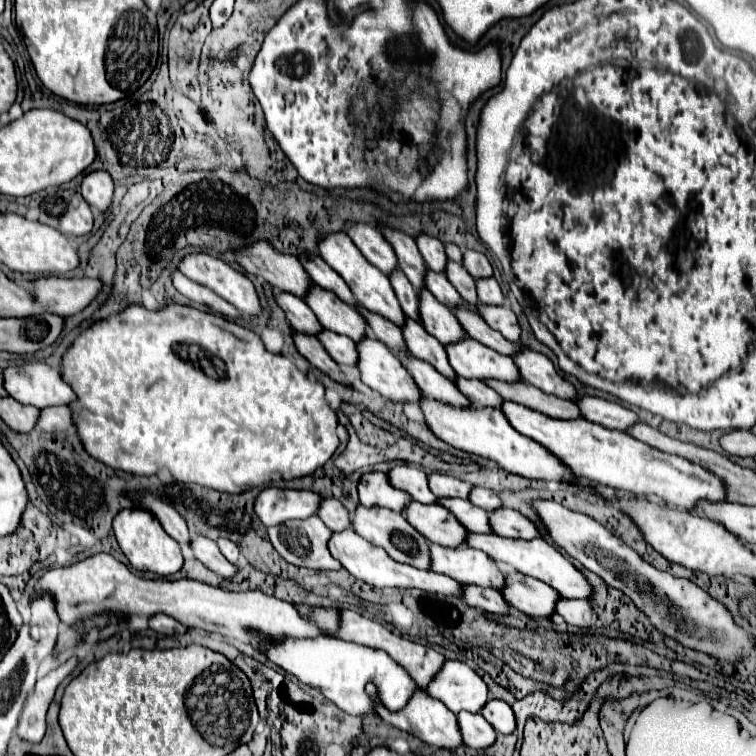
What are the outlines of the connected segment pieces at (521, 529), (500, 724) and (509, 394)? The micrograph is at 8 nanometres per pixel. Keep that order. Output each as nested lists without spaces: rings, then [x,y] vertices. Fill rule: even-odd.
[[[495,509],[489,513],[489,525],[495,535],[501,537],[519,537],[519,539],[533,539],[539,537],[537,527],[525,519],[521,513],[513,509]]]
[[[491,699],[479,713],[493,725],[499,735],[509,735],[515,731],[515,715],[505,701]]]
[[[487,379],[487,385],[491,389],[495,389],[503,399],[521,403],[547,417],[555,417],[555,419],[577,419],[579,417],[579,409],[575,407],[575,403],[559,399],[549,393],[543,393],[541,389],[527,385],[523,381],[507,383],[507,381],[497,381],[497,379]]]

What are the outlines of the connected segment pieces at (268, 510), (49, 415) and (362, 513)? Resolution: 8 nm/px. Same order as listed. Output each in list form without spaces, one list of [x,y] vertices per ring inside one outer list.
[[[265,487],[255,499],[255,515],[265,527],[279,525],[289,519],[307,519],[317,511],[321,495],[313,491],[295,491]]]
[[[47,407],[41,409],[41,415],[37,419],[37,427],[43,431],[65,431],[73,425],[71,413],[67,407]]]
[[[357,505],[355,513],[351,515],[351,525],[349,525],[357,535],[361,535],[363,539],[367,539],[369,543],[383,547],[389,557],[401,561],[401,563],[409,563],[413,567],[419,569],[427,569],[429,563],[429,555],[427,555],[427,543],[425,539],[411,527],[407,525],[407,521],[403,519],[403,513],[391,511],[391,509],[383,509],[383,507],[363,507]]]

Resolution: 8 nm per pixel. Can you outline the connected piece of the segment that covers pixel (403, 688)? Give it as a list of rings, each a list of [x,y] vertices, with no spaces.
[[[331,637],[319,639],[287,639],[287,643],[279,643],[279,647],[263,647],[263,653],[283,667],[287,673],[295,675],[305,685],[321,691],[331,703],[339,705],[349,715],[371,715],[373,701],[365,693],[367,683],[375,683],[379,689],[381,703],[391,709],[399,711],[405,707],[411,693],[417,689],[413,679],[403,671],[403,667],[395,665],[395,661],[385,651],[367,649],[357,643],[347,643]]]

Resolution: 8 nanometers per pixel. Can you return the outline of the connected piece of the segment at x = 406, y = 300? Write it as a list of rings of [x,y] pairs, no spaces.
[[[395,269],[391,275],[389,275],[389,281],[393,285],[393,291],[399,299],[399,305],[403,309],[405,315],[409,315],[411,319],[419,319],[417,315],[417,289],[411,287],[409,279],[403,275],[403,271]]]

